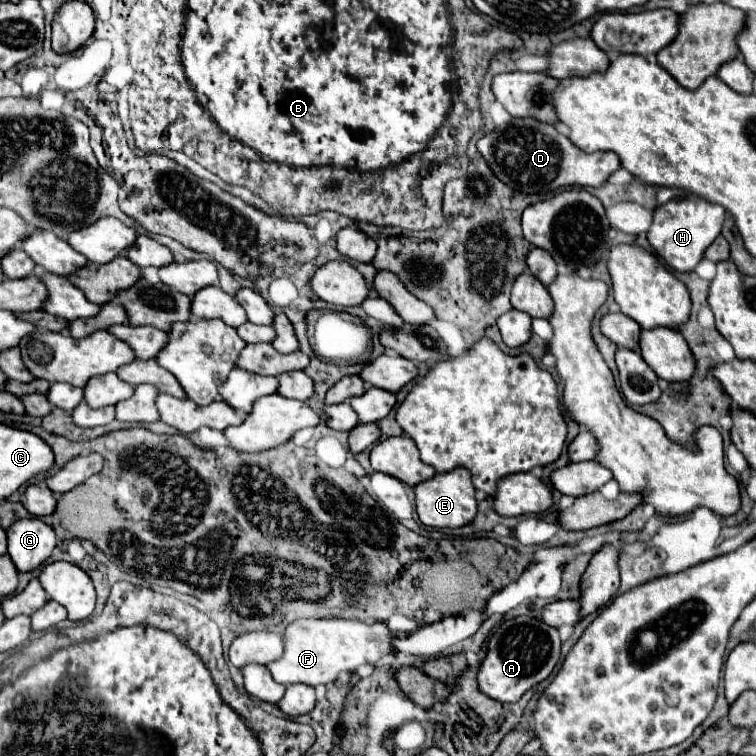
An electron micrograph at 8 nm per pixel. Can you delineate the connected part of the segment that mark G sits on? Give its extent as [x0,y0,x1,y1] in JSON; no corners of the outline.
[7,519,55,573]

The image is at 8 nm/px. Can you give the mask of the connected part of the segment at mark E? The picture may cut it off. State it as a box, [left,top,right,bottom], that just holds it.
[413,467,477,527]

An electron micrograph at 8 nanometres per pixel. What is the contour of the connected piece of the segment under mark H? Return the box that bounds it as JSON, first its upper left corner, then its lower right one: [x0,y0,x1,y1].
[647,195,725,273]

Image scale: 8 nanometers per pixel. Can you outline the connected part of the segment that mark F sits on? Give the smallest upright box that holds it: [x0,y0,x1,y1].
[269,619,395,687]

